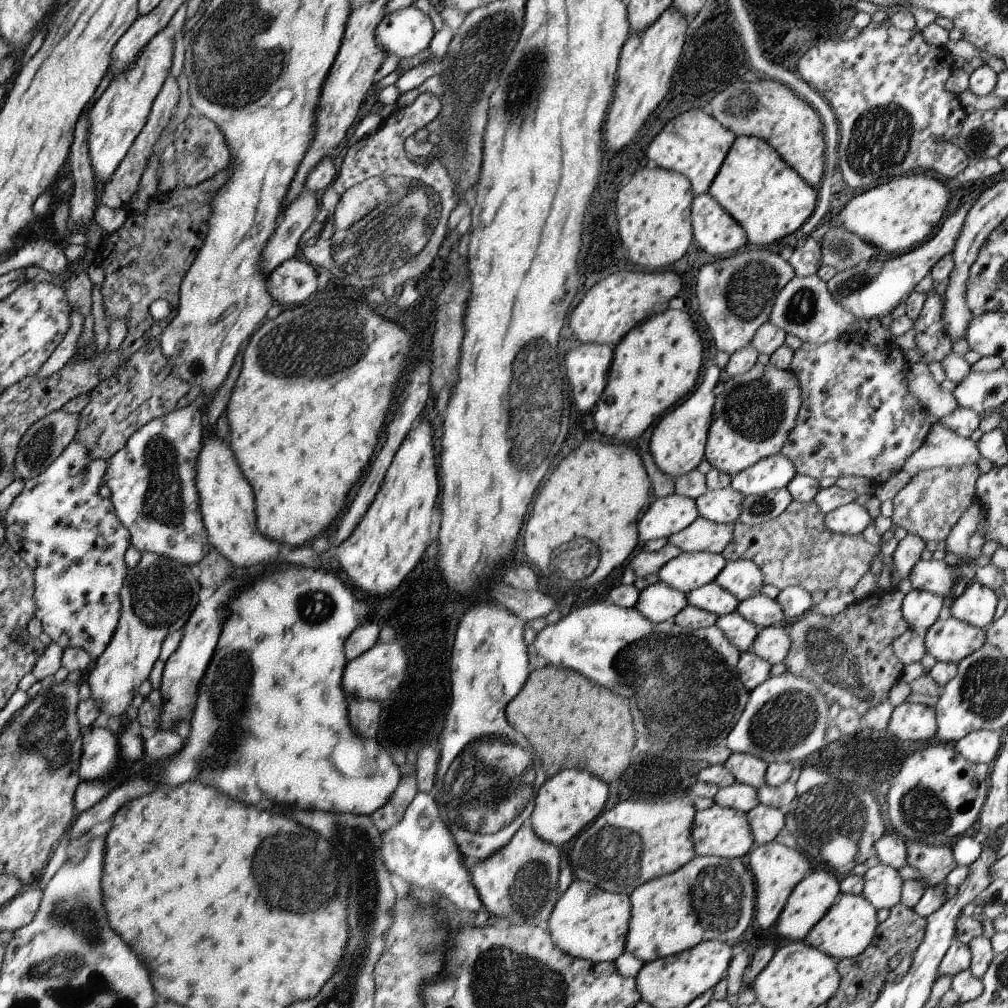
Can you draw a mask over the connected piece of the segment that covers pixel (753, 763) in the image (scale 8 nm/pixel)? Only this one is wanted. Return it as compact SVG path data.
M733 752L723 765L738 783L753 786L756 790L766 784L765 776L769 764L757 756Z

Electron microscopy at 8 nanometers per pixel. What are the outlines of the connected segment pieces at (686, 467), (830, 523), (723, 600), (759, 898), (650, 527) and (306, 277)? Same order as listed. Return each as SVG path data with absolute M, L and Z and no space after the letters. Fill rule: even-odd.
M710 366L698 388L674 410L670 410L656 424L650 439L650 448L656 466L674 478L688 474L696 469L698 464L705 458L705 446L707 443L707 434L712 424L714 408L714 388L718 384L718 376L722 370L718 366Z
M856 501L842 505L825 516L826 526L832 532L845 535L862 535L872 520L866 507Z
M716 581L709 582L700 588L687 593L688 605L692 605L708 612L724 616L737 610L740 601Z
M776 841L760 845L750 854L751 873L756 882L755 919L761 928L774 926L794 887L811 871L810 859L799 849Z
M674 493L656 498L639 518L638 542L644 547L648 540L668 538L684 530L699 517L693 498Z
M288 259L284 266L276 268L276 274L268 276L268 292L280 304L292 306L304 302L308 296L314 294L317 287L317 271L311 263Z

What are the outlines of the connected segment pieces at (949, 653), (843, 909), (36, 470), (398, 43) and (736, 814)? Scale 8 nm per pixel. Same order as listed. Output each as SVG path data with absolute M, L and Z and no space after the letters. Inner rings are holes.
M950 617L938 619L924 632L925 647L937 661L958 663L985 643L987 630Z
M840 894L837 901L829 908L827 914L806 935L804 941L838 961L854 958L862 954L875 937L876 929L880 924L877 914L877 908L863 894Z
M62 409L51 412L37 420L20 439L20 450L16 454L16 472L24 482L40 476L64 449L75 440L74 435L79 425L79 414L67 413Z
M415 4L386 14L375 30L375 39L386 54L405 59L428 48L435 37L434 24Z
M714 804L710 808L695 812L692 836L696 855L716 855L733 859L742 857L750 850L754 842L752 829L745 812Z

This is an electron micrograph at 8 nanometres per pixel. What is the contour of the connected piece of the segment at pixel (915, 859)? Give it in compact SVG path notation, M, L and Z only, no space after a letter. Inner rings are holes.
M907 841L907 864L917 868L918 880L928 887L945 882L946 876L957 867L952 844L930 846L918 841Z

